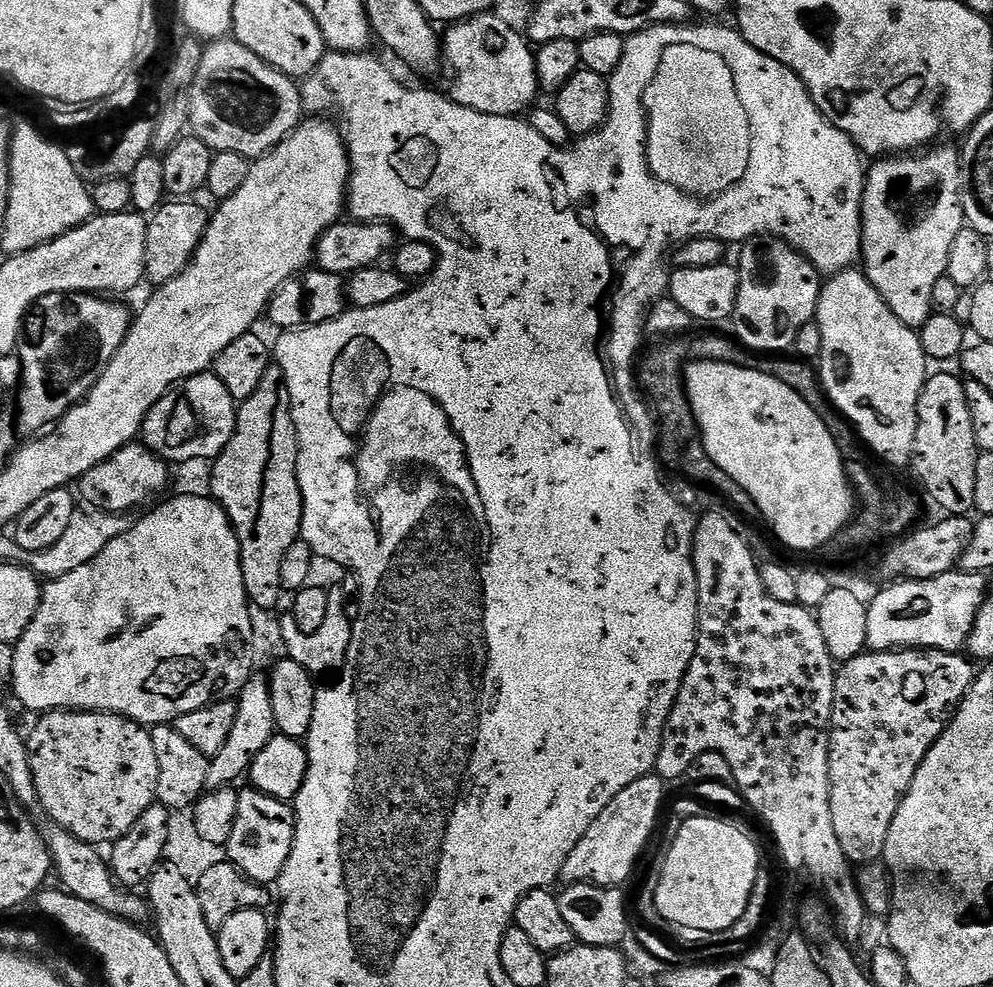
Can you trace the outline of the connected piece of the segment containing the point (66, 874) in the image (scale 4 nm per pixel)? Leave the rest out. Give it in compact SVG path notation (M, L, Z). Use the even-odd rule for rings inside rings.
M55 826L49 827L49 832L45 831L43 837L48 844L48 853L52 856L52 867L54 876L61 880L63 891L69 892L74 898L82 898L82 902L90 902L94 906L98 906L102 910L106 910L115 916L121 916L124 920L133 922L144 922L149 919L150 909L143 895L137 894L132 890L125 890L116 883L116 878L112 874L109 863L99 856L97 849L93 845L86 843L84 840L74 838L74 834L70 834L65 828Z

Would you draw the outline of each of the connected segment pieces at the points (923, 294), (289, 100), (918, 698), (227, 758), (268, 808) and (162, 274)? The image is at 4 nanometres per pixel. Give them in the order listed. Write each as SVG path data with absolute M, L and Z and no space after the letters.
M929 147L915 154L889 154L877 159L867 169L862 194L862 246L860 260L868 281L882 294L886 306L906 326L920 329L934 314L934 285L948 271L950 245L958 230L966 227L964 194L966 176L962 171L962 156L952 148Z
M234 38L217 40L205 47L198 74L194 74L194 82L188 93L188 123L191 131L198 138L202 138L202 142L206 142L206 146L210 146L213 153L233 152L249 158L259 158L274 146L278 146L278 142L282 142L302 122L300 84L293 77L262 62L262 58L254 54L254 50L246 50L246 46L242 46Z
M941 648L865 650L852 660L843 661L839 665L836 673L836 685L834 686L832 727L828 734L828 753L830 754L830 818L834 818L834 834L838 834L838 843L842 845L846 858L853 865L875 864L883 857L884 847L886 846L886 834L890 834L890 822L894 822L894 814L898 814L898 806L902 802L902 798L910 790L910 782L914 782L914 774L918 770L918 766L922 766L926 754L932 749L938 737L942 735L952 715L960 709L964 696L970 690L972 683L976 681L977 671L977 665L967 655L960 652L944 652Z
M253 674L242 686L242 690L235 697L236 717L234 726L230 729L230 738L222 745L222 750L211 757L208 762L208 773L206 774L205 789L227 788L235 785L239 776L243 777L251 768L254 758L262 754L266 742L270 742L272 736L277 735L276 723L274 722L274 710L270 706L270 690L268 681L260 674Z
M251 786L245 787L238 798L238 814L226 845L227 863L233 864L246 878L256 884L277 883L286 866L296 833L296 813L283 800L275 800Z
M176 198L161 204L151 213L146 230L146 246L142 253L142 272L147 279L149 276L153 280L153 285L159 286L178 278L178 274L182 274L182 270L186 270L186 266L196 256L206 234L210 212L202 205L192 203L196 202L188 198Z

